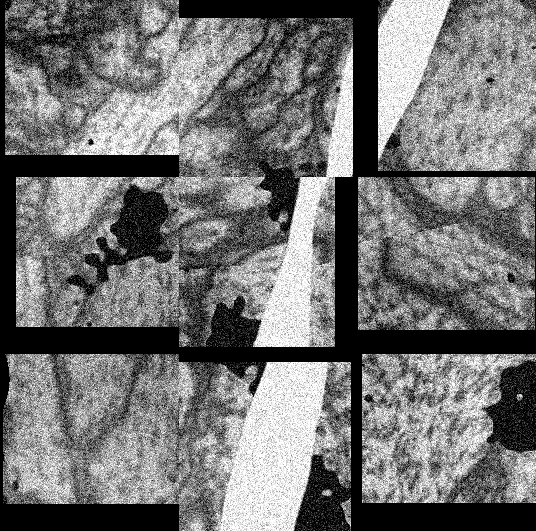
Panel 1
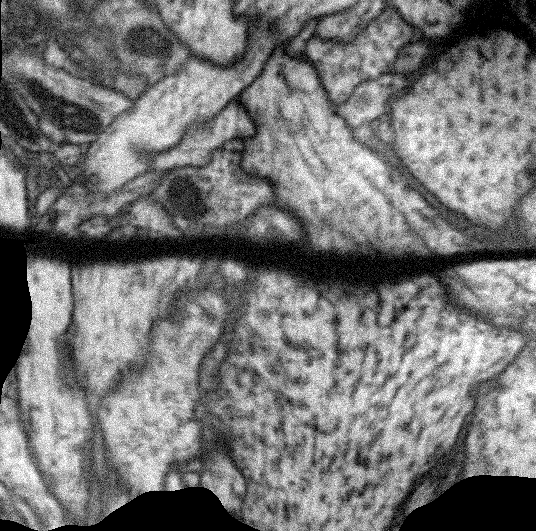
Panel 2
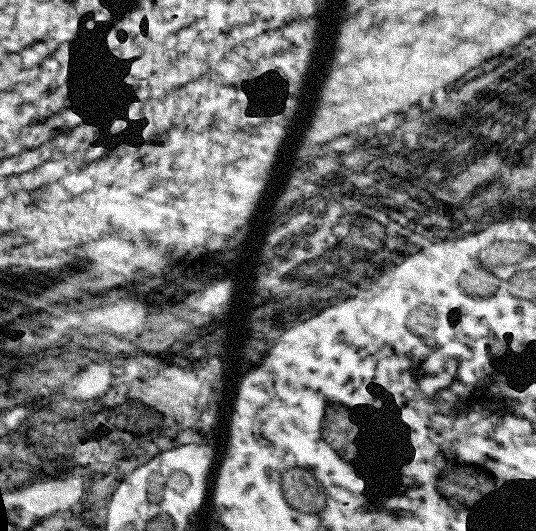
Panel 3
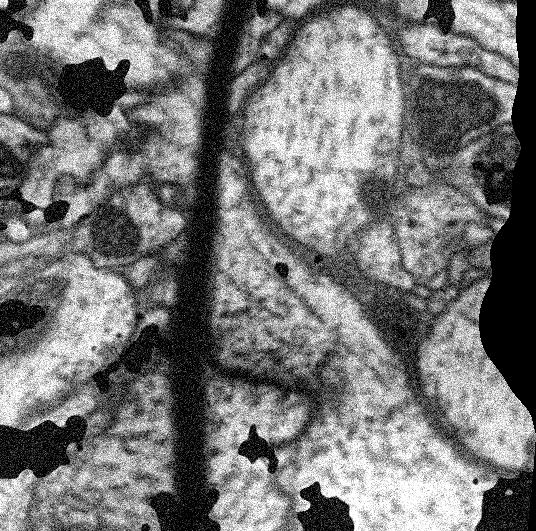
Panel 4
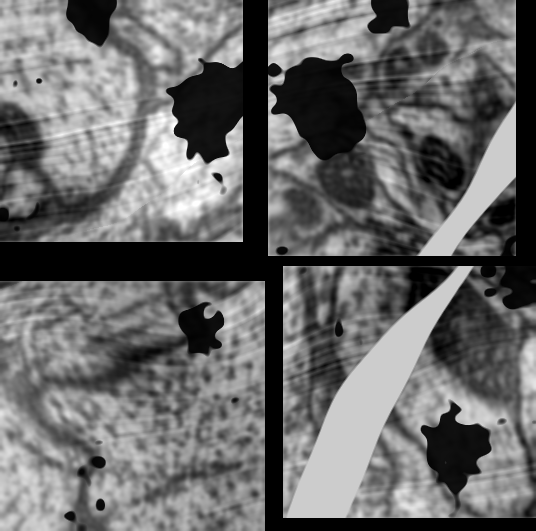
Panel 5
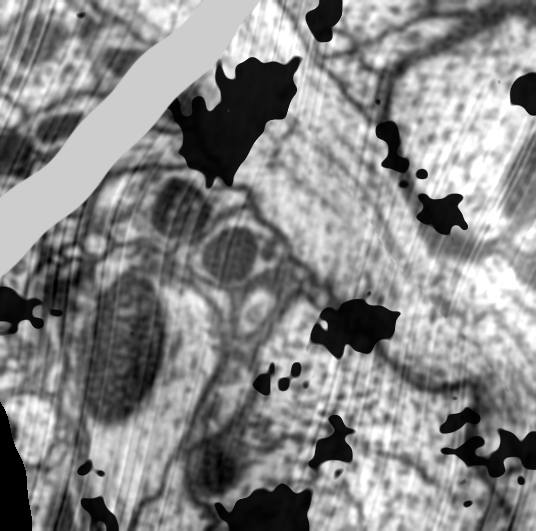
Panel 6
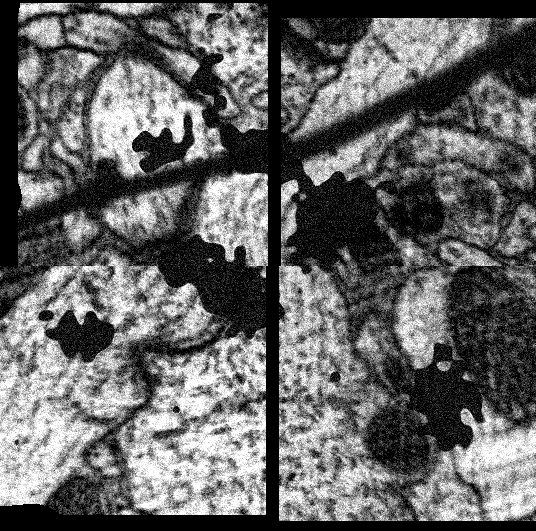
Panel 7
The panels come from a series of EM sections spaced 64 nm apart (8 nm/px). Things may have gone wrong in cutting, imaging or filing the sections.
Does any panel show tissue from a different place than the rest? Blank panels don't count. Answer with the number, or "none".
3

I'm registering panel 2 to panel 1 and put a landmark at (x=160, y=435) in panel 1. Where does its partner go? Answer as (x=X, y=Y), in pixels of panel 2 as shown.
(x=177, y=377)

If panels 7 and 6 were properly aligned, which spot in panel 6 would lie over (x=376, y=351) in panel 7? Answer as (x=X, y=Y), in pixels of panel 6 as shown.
(x=234, y=379)

